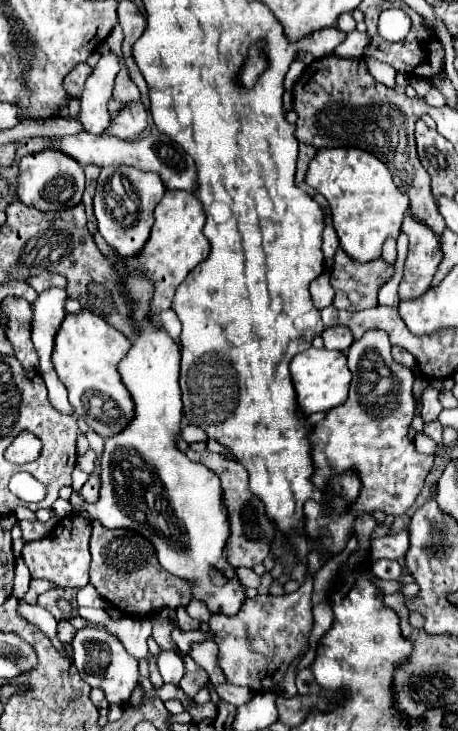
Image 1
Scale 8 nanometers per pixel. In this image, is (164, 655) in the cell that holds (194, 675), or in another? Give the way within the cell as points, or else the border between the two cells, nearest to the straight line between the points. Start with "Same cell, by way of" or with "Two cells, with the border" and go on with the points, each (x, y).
Two cells, with the border (180, 686), (181, 680), (185, 675), (185, 665), (182, 657)

